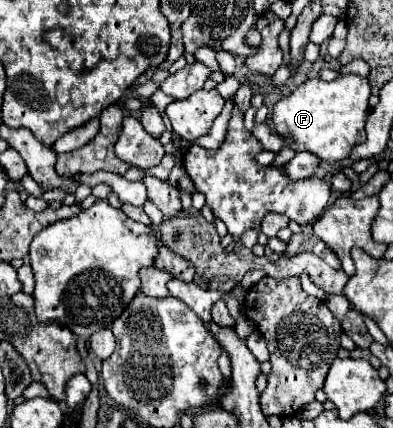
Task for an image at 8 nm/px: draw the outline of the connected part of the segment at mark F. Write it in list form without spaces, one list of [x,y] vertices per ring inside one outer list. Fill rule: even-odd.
[[[348,74],[338,76],[332,82],[324,82],[318,78],[306,80],[292,94],[274,104],[274,130],[294,152],[306,150],[310,154],[316,154],[316,158],[320,158],[322,162],[344,160],[350,156],[354,144],[366,140],[364,122],[368,118],[368,98],[368,78]]]

